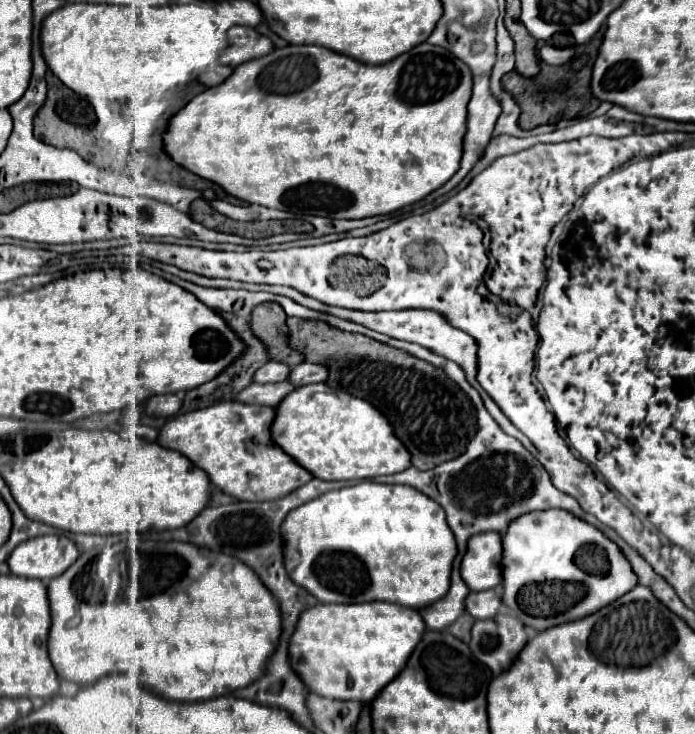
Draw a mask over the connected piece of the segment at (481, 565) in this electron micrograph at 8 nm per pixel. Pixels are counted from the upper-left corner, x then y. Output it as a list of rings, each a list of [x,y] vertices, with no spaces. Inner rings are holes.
[[[477,533],[467,541],[461,577],[467,587],[497,587],[501,583],[501,535]]]

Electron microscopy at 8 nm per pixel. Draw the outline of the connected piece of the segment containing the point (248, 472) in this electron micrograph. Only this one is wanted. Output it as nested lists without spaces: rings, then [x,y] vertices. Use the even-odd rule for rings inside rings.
[[[223,401],[185,415],[175,415],[163,425],[157,441],[191,459],[193,465],[203,469],[209,481],[223,493],[239,501],[271,501],[313,479],[309,471],[299,467],[271,441],[269,425],[273,417],[275,409],[271,407]]]

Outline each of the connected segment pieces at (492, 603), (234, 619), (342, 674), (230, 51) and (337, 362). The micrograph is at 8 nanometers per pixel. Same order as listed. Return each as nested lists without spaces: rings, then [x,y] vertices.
[[[493,589],[469,593],[465,597],[465,611],[475,619],[491,619],[501,609],[501,595]]]
[[[145,541],[141,549],[137,551],[137,565],[131,563],[129,551],[113,551],[113,545],[109,547],[93,547],[79,555],[75,565],[71,565],[65,573],[51,579],[47,583],[47,597],[51,605],[51,633],[47,637],[47,653],[51,653],[51,663],[55,665],[55,671],[59,673],[59,679],[73,681],[77,685],[91,685],[97,679],[111,675],[111,673],[127,673],[139,679],[147,689],[153,693],[173,699],[173,701],[203,701],[213,699],[221,695],[229,695],[235,689],[251,685],[255,679],[263,675],[263,665],[269,659],[269,655],[277,647],[277,639],[281,633],[281,619],[279,619],[279,605],[275,597],[267,591],[267,587],[259,581],[259,577],[251,571],[251,567],[243,565],[239,559],[229,557],[225,553],[215,553],[209,549],[197,549],[191,543],[181,541]]]
[[[371,601],[363,605],[315,605],[303,611],[299,617],[299,625],[289,641],[289,665],[301,677],[309,691],[319,693],[331,699],[353,699],[361,703],[369,703],[375,695],[393,681],[403,665],[407,663],[409,655],[413,653],[415,645],[421,641],[425,633],[423,619],[419,611],[407,609],[403,605],[391,605],[385,601]]]
[[[231,27],[227,31],[227,37],[229,37],[229,47],[223,51],[223,57],[219,61],[229,67],[241,65],[245,61],[257,59],[273,51],[271,39],[257,33],[253,27]]]
[[[289,317],[287,327],[291,349],[299,351],[305,361],[327,365],[329,387],[369,401],[389,419],[395,435],[411,453],[413,467],[433,469],[443,461],[459,457],[467,449],[477,431],[475,407],[443,369],[365,335],[339,331],[323,321]]]

